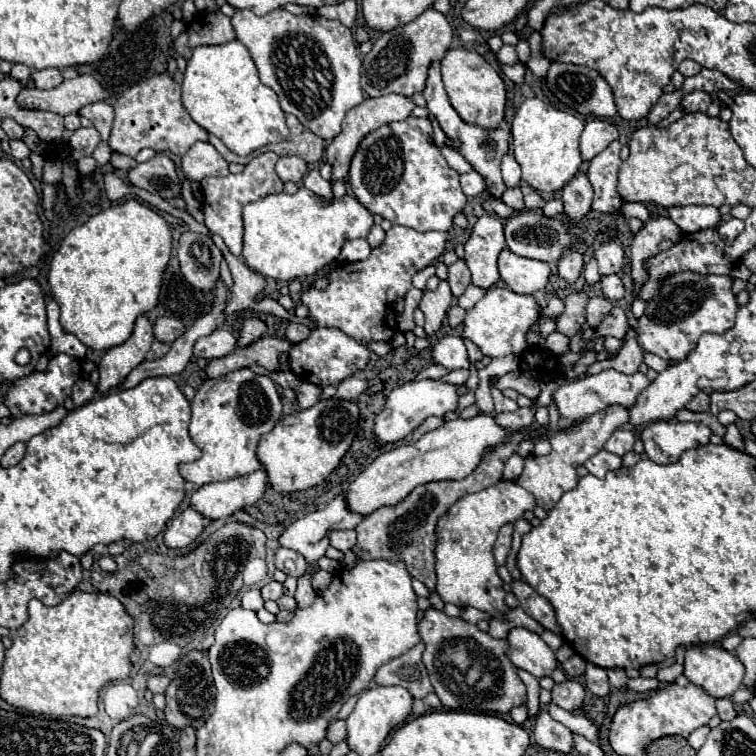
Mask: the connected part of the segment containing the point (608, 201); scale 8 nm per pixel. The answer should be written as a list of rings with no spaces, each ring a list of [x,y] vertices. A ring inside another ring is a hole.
[[[612,141],[602,153],[598,153],[588,167],[588,179],[594,187],[592,209],[598,213],[614,213],[622,201],[616,193],[618,169],[620,169],[620,141]]]

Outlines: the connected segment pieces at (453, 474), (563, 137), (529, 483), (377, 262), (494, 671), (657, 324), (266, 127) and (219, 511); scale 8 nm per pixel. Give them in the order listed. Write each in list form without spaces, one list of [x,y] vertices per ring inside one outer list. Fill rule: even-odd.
[[[478,413],[472,419],[446,421],[440,429],[426,433],[416,443],[400,445],[374,459],[374,463],[370,463],[358,475],[358,479],[350,483],[346,491],[346,505],[352,513],[370,515],[380,507],[398,505],[418,485],[432,483],[432,481],[446,481],[446,479],[464,479],[476,469],[480,457],[484,455],[484,449],[500,445],[506,437],[508,431],[498,427],[492,415]]]
[[[526,99],[512,121],[512,153],[522,167],[522,179],[536,191],[562,189],[580,169],[578,139],[584,131],[584,123],[540,99]]]
[[[612,405],[612,407],[606,407],[604,411],[592,415],[590,419],[584,419],[578,425],[556,431],[548,439],[550,445],[552,445],[552,453],[546,455],[546,457],[532,457],[532,455],[526,457],[524,459],[524,471],[522,471],[522,475],[518,477],[516,483],[534,495],[538,507],[550,511],[566,491],[576,487],[576,483],[578,483],[578,475],[576,475],[578,465],[584,465],[594,453],[598,453],[604,447],[610,433],[614,433],[618,427],[626,425],[628,419],[630,419],[630,415],[624,407]]]
[[[392,225],[390,231],[386,231],[386,241],[372,249],[372,255],[366,261],[358,261],[358,263],[346,263],[342,267],[338,267],[332,273],[330,285],[324,291],[318,289],[308,289],[302,293],[302,303],[310,309],[310,317],[318,323],[318,327],[336,327],[340,331],[344,331],[346,335],[354,337],[360,343],[368,343],[368,341],[390,341],[392,335],[398,331],[396,327],[396,315],[392,311],[392,305],[398,297],[404,297],[406,291],[412,287],[412,277],[414,273],[418,273],[418,269],[428,267],[430,263],[434,263],[446,247],[446,239],[448,235],[444,231],[414,231],[410,227],[400,227],[400,225]]]
[[[436,609],[424,613],[418,633],[426,643],[422,661],[444,707],[470,713],[508,713],[526,699],[526,685],[518,677],[518,669],[506,657],[506,639],[492,639],[476,625],[460,617],[448,617],[444,611]],[[496,703],[502,705],[496,707]]]
[[[698,273],[670,275],[656,299],[646,305],[646,313],[638,319],[636,341],[644,353],[658,355],[666,361],[682,361],[698,343],[702,333],[724,333],[734,325],[736,299],[730,291],[732,277],[698,277]]]
[[[230,41],[222,45],[200,45],[194,49],[188,67],[184,71],[182,103],[184,109],[190,113],[190,117],[194,119],[194,123],[198,123],[208,133],[216,135],[236,155],[250,155],[264,145],[278,143],[288,137],[286,115],[280,109],[278,95],[258,79],[256,65],[248,49],[240,41]]]
[[[260,469],[246,477],[236,477],[234,481],[202,485],[190,495],[190,505],[194,511],[214,521],[254,505],[264,495],[264,491],[266,473]]]

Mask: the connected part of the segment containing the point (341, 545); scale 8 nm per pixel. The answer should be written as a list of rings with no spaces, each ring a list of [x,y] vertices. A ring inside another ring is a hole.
[[[334,531],[330,533],[330,545],[338,551],[348,551],[356,545],[356,531]]]

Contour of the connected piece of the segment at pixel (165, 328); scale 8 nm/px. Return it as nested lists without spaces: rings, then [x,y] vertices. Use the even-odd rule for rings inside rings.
[[[160,317],[154,323],[154,337],[162,343],[174,343],[184,333],[184,325],[172,317]]]

